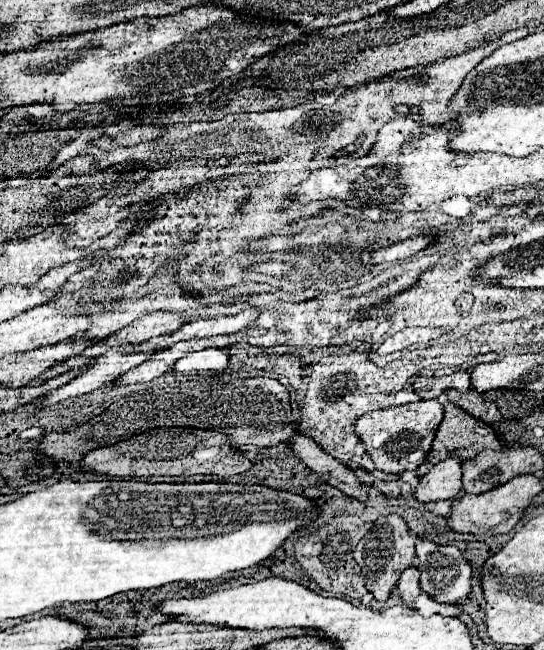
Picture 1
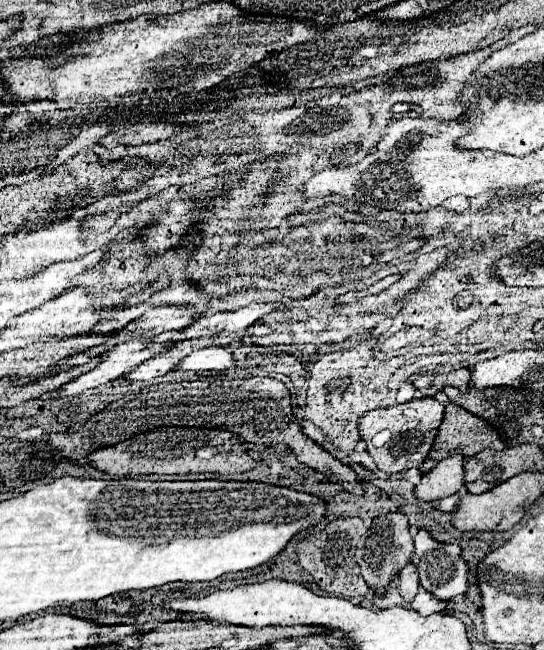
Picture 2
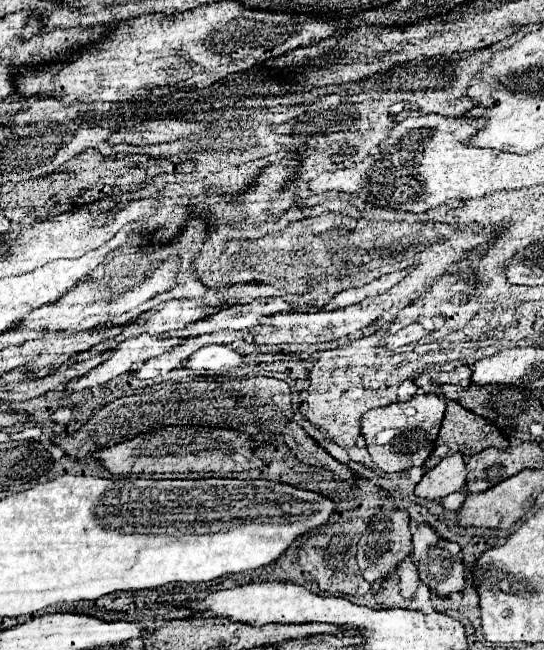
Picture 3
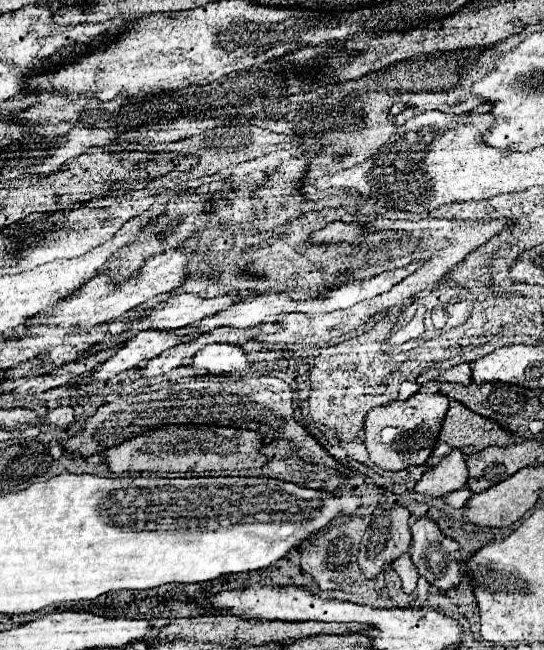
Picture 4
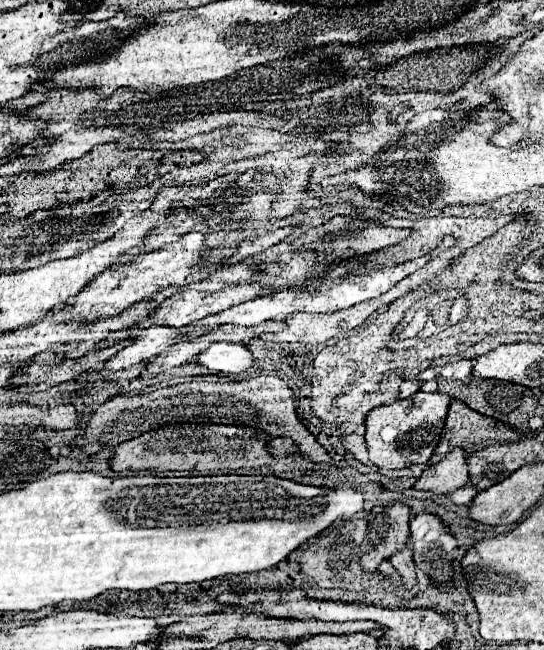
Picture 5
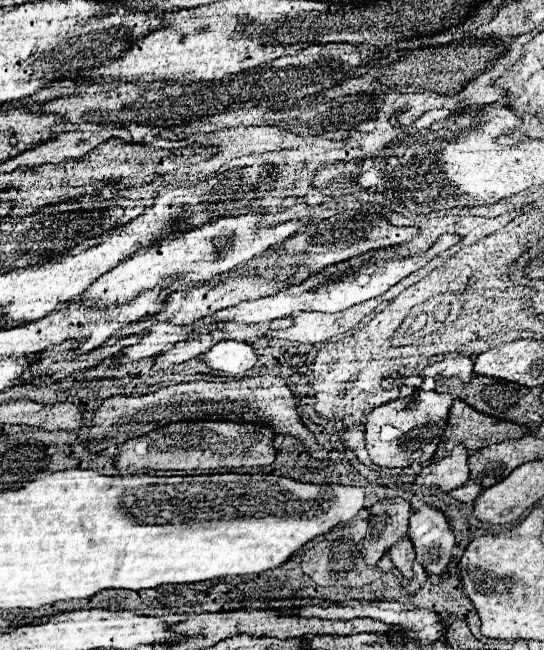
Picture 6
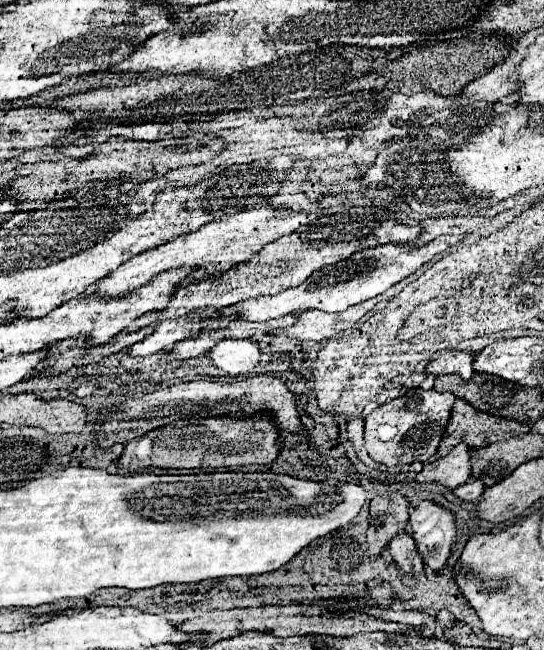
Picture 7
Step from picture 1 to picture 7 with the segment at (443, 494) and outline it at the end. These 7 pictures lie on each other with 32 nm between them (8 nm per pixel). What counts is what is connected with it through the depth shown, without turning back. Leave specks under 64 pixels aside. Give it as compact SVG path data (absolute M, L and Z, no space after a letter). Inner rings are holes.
M460 442L450 450L450 454L442 458L434 458L428 464L424 464L416 480L418 482L442 482L448 488L456 488L468 482L470 474L472 474L470 448L466 442Z

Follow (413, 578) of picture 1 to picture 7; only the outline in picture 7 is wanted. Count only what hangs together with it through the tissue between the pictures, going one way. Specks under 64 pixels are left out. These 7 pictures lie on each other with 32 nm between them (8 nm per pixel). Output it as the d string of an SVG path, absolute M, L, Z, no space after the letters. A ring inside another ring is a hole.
M400 532L390 544L388 544L388 550L394 558L394 562L402 568L404 574L408 574L412 570L412 562L418 554L416 550L416 542L412 540L412 536L408 532Z

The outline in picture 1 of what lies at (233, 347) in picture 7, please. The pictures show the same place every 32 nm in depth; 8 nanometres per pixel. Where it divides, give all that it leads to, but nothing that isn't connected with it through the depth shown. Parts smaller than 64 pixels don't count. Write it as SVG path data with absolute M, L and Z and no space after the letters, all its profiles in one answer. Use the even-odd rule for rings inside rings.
M208 348L202 351L189 353L179 359L172 372L212 372L218 374L228 368L230 364L230 352L228 348Z

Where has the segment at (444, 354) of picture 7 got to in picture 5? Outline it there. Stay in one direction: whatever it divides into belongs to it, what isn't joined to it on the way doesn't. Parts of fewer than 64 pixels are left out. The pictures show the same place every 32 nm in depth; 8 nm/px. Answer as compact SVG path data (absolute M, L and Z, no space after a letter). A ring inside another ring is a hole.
M460 358L456 362L448 362L442 366L428 366L418 374L420 380L430 380L430 378L446 378L446 380L460 380L464 384L470 384L472 380L472 360Z

